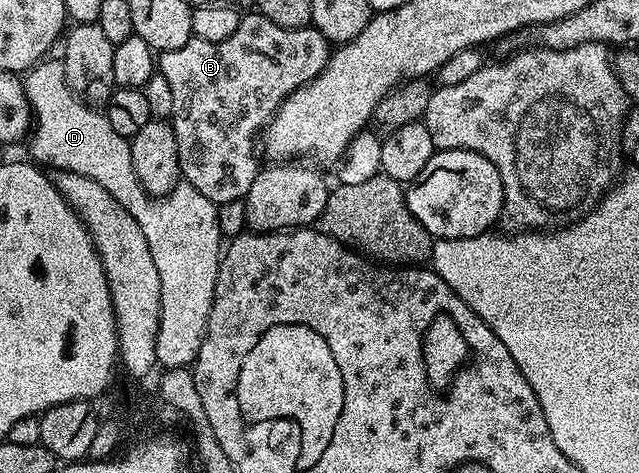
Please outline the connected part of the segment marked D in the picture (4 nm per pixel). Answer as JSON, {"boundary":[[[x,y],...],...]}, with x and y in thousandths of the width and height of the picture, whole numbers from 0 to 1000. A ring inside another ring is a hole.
{"boundary":[[[67,127],[38,156],[50,235],[45,332],[80,362],[122,366],[147,381],[211,459],[232,507],[232,526],[250,584],[243,761],[258,780],[296,776],[313,744],[351,526],[347,478],[341,471],[343,438],[288,381],[252,414],[230,410],[207,355],[202,298],[177,275],[158,230],[124,207],[110,188],[97,129],[78,129]]]}

